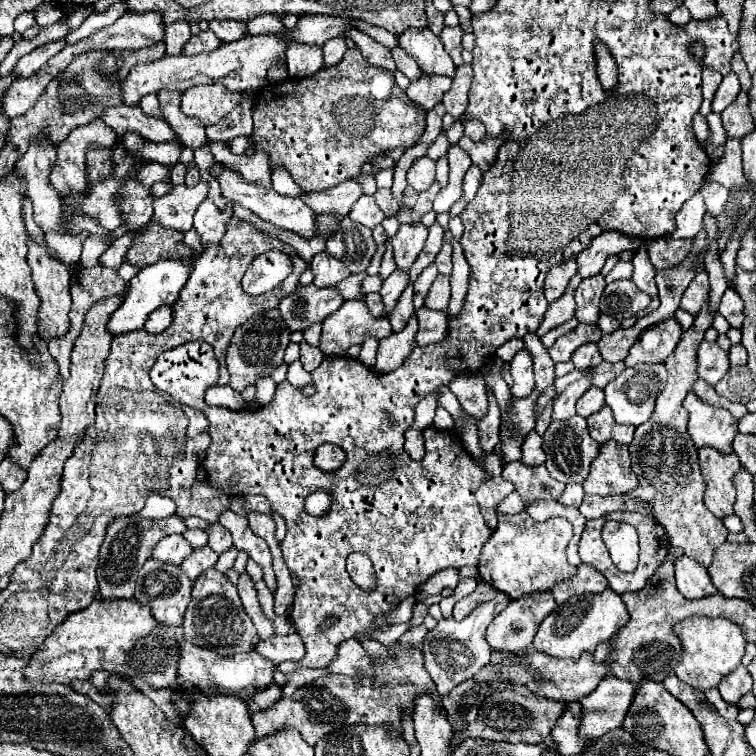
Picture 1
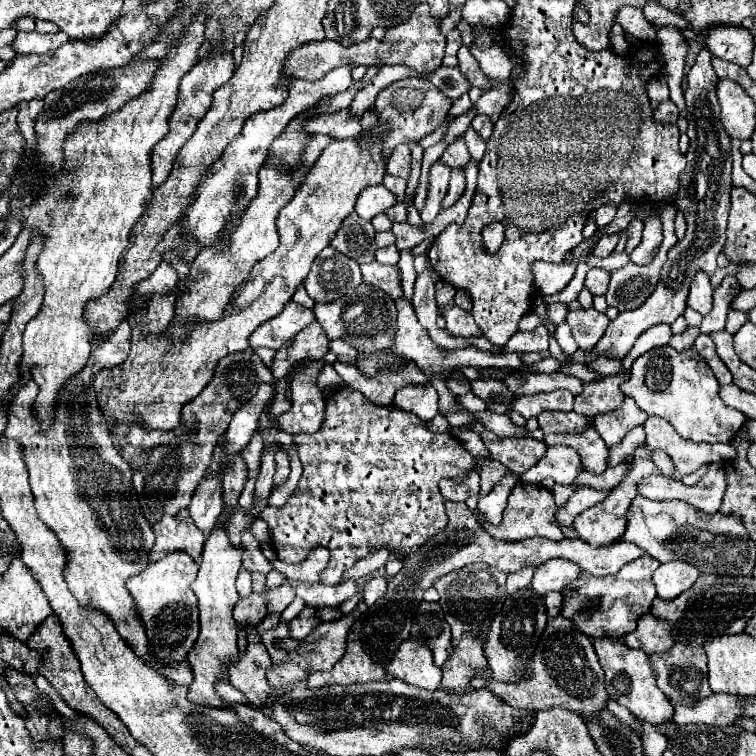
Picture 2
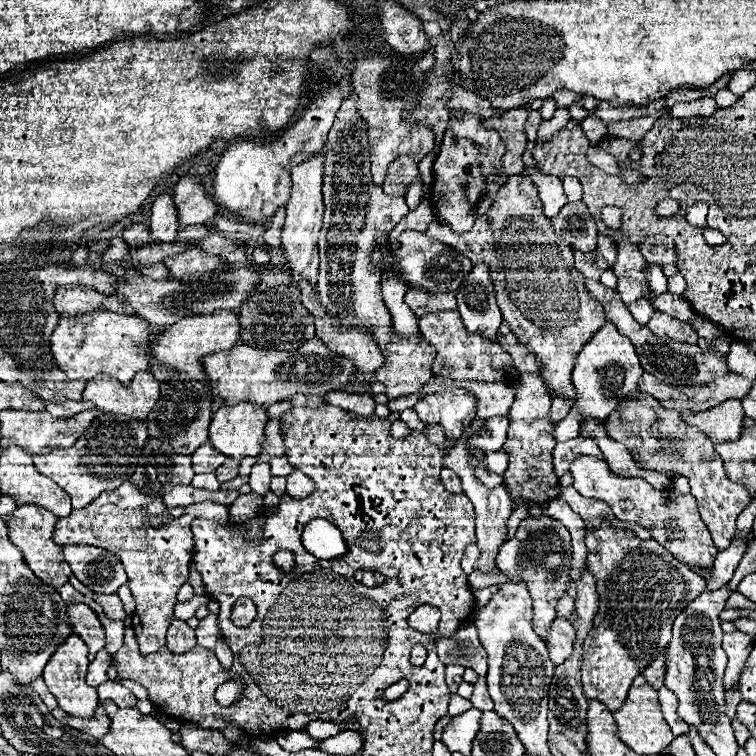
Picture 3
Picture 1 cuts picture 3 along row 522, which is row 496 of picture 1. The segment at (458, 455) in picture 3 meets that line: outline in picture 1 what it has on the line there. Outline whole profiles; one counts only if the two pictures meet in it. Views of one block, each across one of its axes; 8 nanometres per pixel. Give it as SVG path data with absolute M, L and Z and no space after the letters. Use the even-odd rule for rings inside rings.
M502 476L498 478L486 478L486 482L476 490L476 500L480 504L480 512L486 518L488 528L496 528L496 506L515 490L514 485Z

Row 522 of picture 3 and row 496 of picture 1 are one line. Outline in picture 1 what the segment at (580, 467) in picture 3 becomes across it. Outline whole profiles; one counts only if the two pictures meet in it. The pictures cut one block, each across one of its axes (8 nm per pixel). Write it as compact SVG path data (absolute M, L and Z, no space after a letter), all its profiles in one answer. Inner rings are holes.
M708 300L696 314L692 328L682 332L676 350L664 364L668 370L668 384L656 398L656 410L650 420L636 426L634 432L632 444L640 444L642 466L632 464L632 472L636 472L636 476L640 478L640 486L630 492L630 496L640 496L654 508L656 518L666 528L670 544L682 548L686 556L704 566L712 562L714 550L726 542L728 530L718 516L712 516L712 512L708 512L704 504L704 478L698 466L698 450L688 434L688 412L682 402L698 378L696 348L704 340L704 332L712 326L712 320L714 312Z

